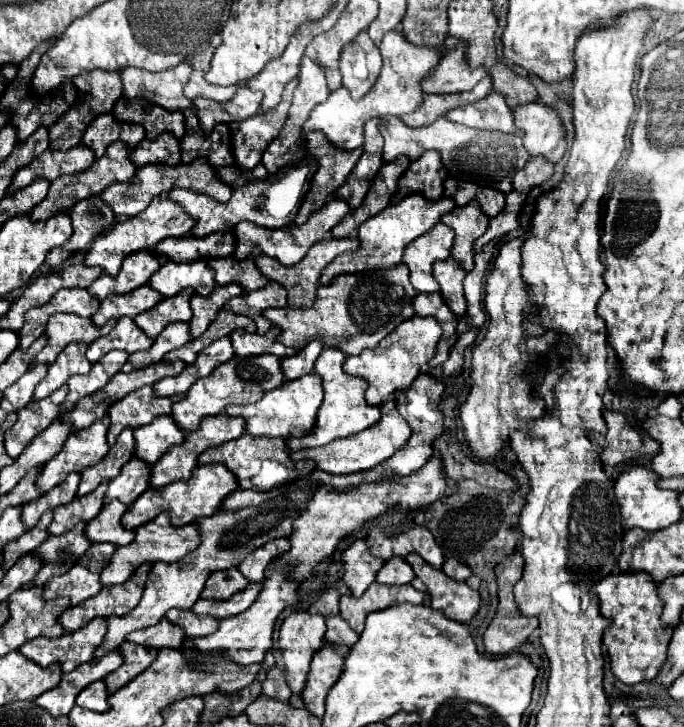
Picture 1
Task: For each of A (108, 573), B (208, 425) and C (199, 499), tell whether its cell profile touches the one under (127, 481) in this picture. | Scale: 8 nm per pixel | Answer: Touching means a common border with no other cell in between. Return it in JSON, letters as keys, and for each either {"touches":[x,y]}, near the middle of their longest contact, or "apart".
{"A":"apart","B":{"touches":[150,476]},"C":{"touches":[140,495]}}

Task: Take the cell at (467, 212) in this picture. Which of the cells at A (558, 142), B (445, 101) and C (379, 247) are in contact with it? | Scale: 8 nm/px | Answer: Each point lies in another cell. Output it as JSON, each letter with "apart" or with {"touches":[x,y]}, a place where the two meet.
{"A":"apart","B":"apart","C":{"touches":[447,212]}}

